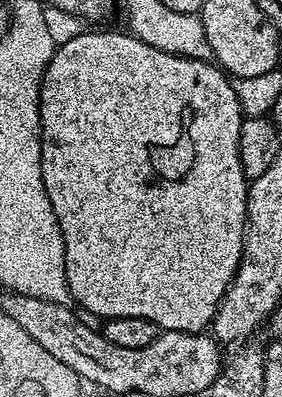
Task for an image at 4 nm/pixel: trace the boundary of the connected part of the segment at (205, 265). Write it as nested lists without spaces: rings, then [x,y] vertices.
[[[82,31],[70,39],[70,43],[56,46],[56,54],[50,59],[40,84],[40,162],[46,195],[50,195],[50,207],[54,207],[64,240],[66,283],[70,287],[73,302],[85,314],[93,313],[99,319],[150,319],[150,323],[154,323],[161,331],[173,333],[202,333],[211,326],[218,303],[222,295],[226,295],[226,287],[230,287],[244,250],[244,224],[250,184],[242,171],[242,159],[238,159],[238,131],[242,131],[244,118],[235,84],[229,74],[211,60],[175,57],[166,51],[158,51],[158,47],[150,47],[150,43],[142,43],[142,39],[133,37],[127,31]]]

